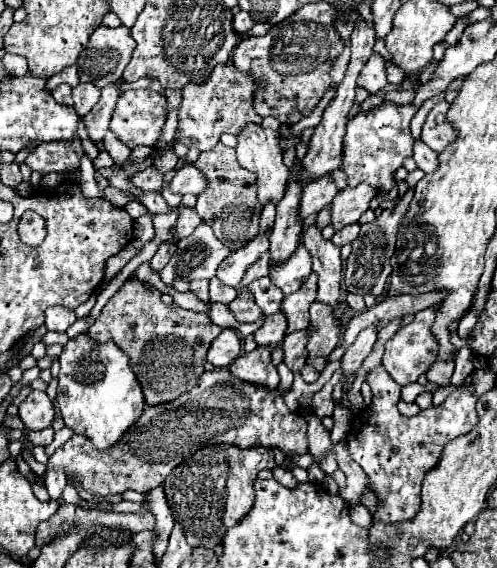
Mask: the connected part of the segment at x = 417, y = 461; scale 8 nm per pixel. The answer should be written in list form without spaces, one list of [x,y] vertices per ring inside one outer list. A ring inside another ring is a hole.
[[[383,365],[373,368],[366,377],[371,388],[373,406],[371,410],[363,410],[351,428],[351,436],[347,438],[347,446],[351,448],[351,458],[367,472],[371,490],[377,496],[377,512],[373,522],[397,524],[413,518],[421,506],[421,482],[427,470],[431,470],[445,444],[453,438],[467,434],[477,424],[475,414],[475,394],[451,392],[441,406],[421,410],[417,416],[401,416],[397,410],[401,386],[393,382],[389,372]]]

